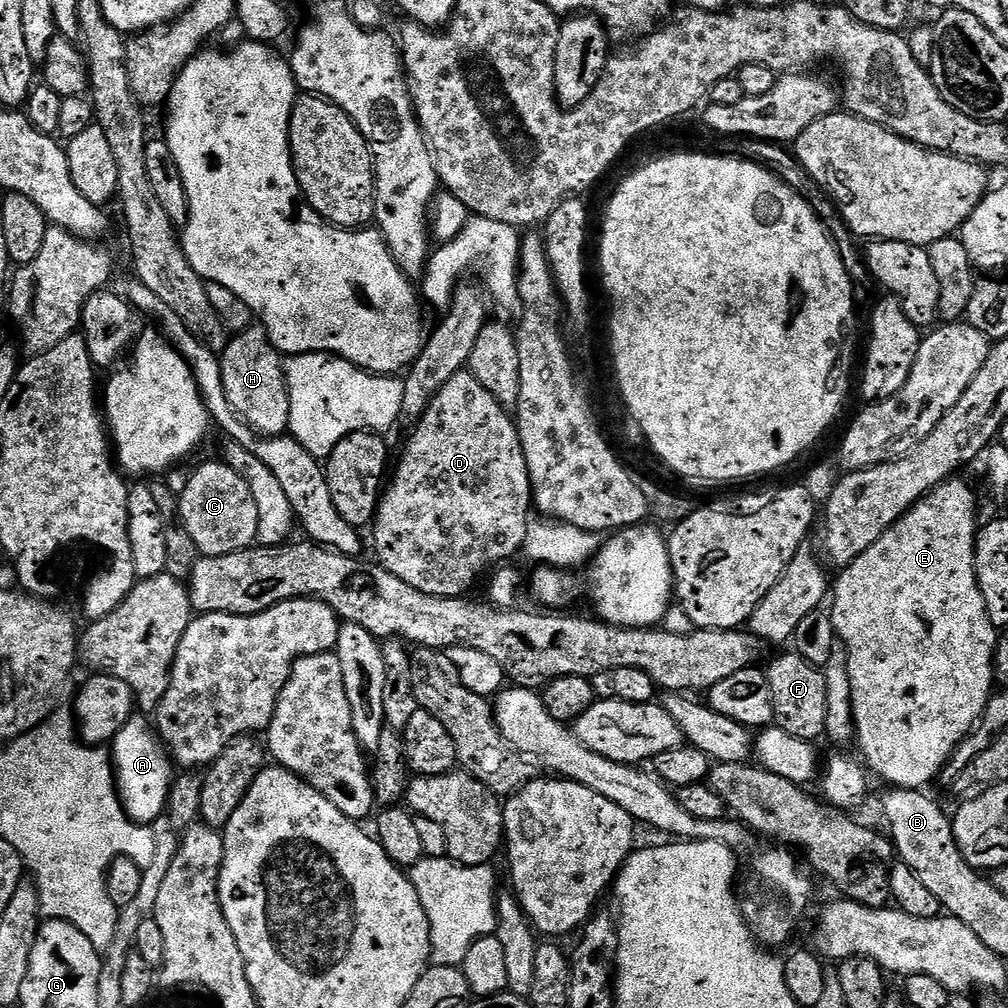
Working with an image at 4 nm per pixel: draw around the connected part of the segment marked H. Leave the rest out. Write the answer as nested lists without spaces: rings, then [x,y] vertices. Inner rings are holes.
[[[253,326],[244,332],[235,333],[229,339],[220,356],[222,366],[222,384],[226,386],[226,398],[241,420],[245,420],[261,436],[282,436],[288,432],[290,422],[290,394],[288,378],[284,375],[285,361],[282,354],[273,346],[272,339],[263,327]]]

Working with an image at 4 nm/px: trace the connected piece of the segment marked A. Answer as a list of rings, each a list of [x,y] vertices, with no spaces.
[[[132,715],[126,726],[122,726],[122,730],[118,730],[116,737],[110,741],[110,751],[116,774],[116,791],[125,814],[138,824],[155,824],[156,819],[165,815],[174,779],[173,761],[155,723],[147,715]]]

